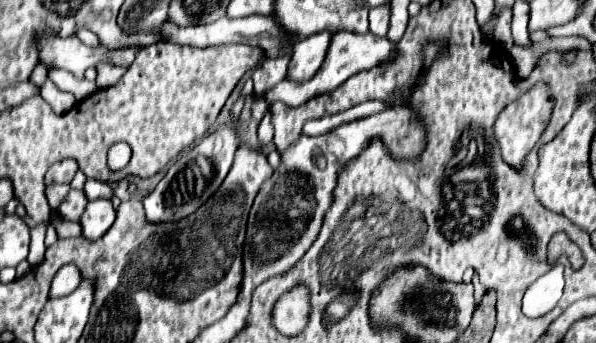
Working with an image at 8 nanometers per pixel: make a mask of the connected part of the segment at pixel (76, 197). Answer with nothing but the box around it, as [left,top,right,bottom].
[59,190,89,220]

